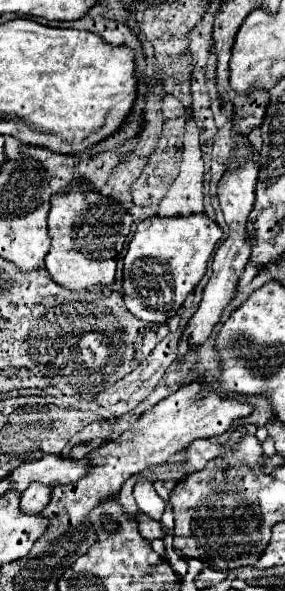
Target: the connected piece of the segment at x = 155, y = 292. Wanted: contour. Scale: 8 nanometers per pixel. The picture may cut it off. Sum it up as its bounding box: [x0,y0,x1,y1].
[125,214,223,324]

